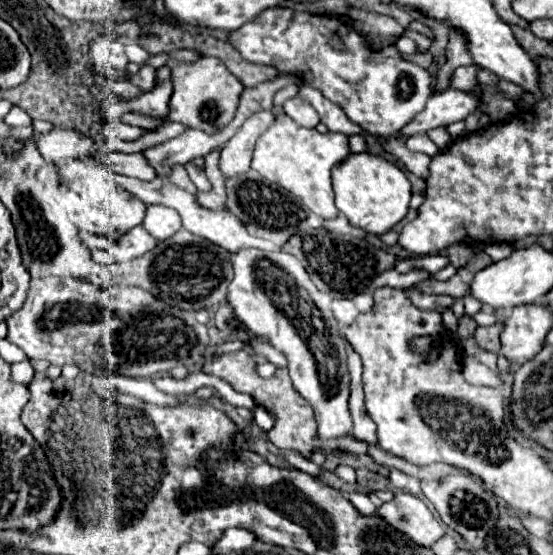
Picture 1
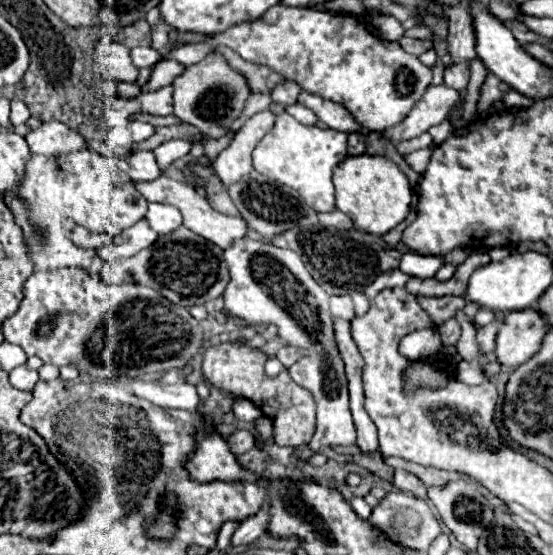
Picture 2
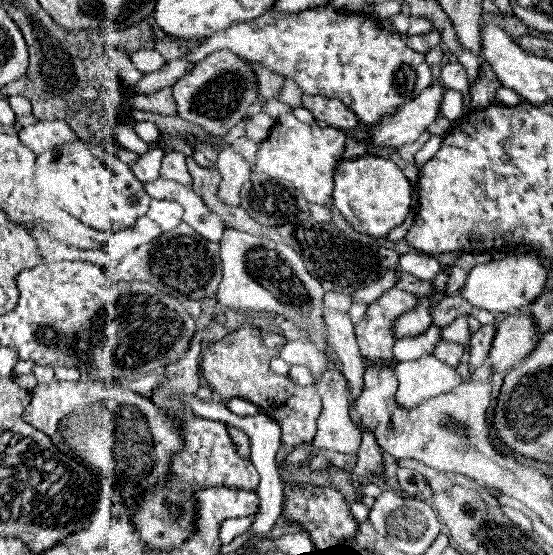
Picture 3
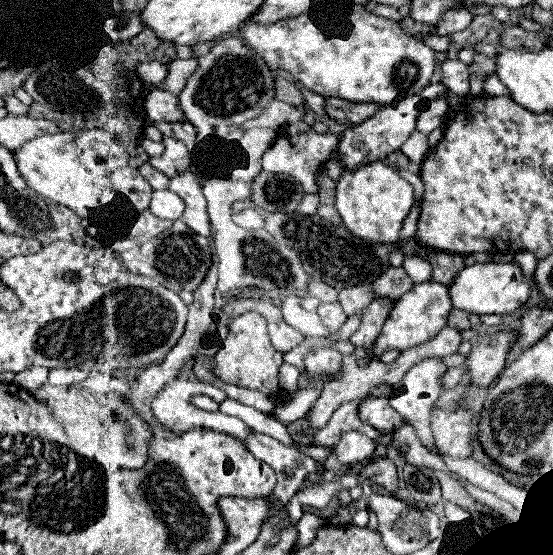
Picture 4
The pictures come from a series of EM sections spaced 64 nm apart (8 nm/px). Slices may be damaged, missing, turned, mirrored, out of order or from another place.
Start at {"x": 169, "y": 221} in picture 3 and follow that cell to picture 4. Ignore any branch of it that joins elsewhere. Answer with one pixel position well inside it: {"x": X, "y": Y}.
{"x": 164, "y": 205}

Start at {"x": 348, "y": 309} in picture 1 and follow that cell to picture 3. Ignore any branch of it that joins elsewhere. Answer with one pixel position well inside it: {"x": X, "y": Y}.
{"x": 342, "y": 303}

